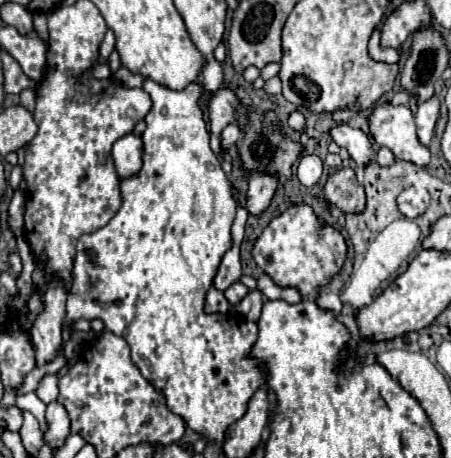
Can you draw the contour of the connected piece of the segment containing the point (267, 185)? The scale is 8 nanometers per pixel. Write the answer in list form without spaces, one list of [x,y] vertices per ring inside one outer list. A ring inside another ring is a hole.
[[[254,174],[250,176],[250,188],[248,188],[248,196],[246,196],[246,210],[252,216],[260,216],[272,202],[274,190],[278,180],[274,176],[268,174]]]

